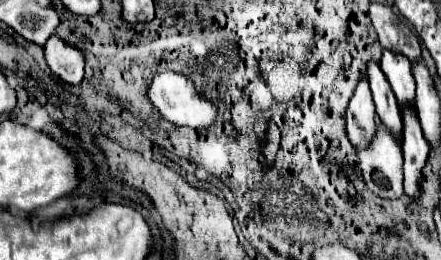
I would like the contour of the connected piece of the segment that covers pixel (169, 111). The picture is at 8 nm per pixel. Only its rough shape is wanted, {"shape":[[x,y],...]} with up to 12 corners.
{"shape":[[157,73],[147,99],[177,127],[207,127],[217,105],[189,77]]}

